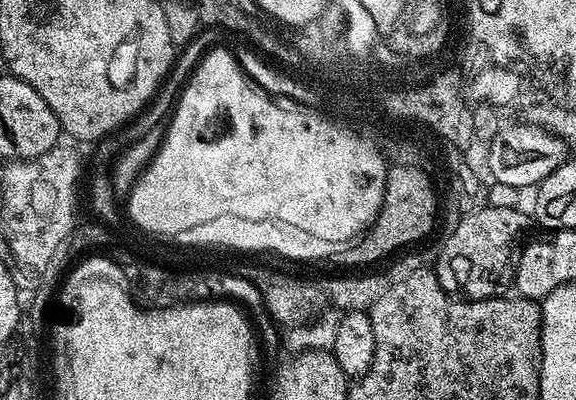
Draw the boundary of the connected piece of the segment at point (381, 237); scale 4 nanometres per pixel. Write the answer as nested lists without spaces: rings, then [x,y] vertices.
[[[395,170],[391,174],[387,203],[380,208],[370,229],[342,253],[342,261],[347,261],[351,268],[367,268],[377,262],[383,251],[391,250],[391,247],[407,242],[410,238],[419,237],[431,224],[432,205],[430,186],[419,171]]]

